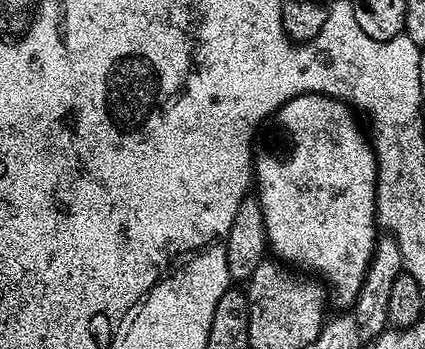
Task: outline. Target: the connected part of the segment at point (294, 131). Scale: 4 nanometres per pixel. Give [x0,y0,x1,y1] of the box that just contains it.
[254,95,378,305]

